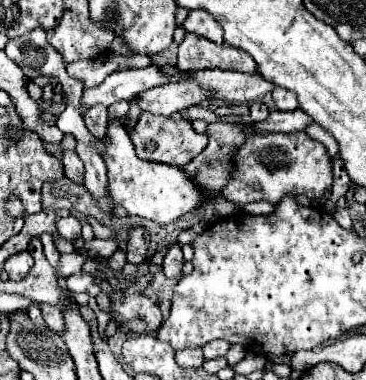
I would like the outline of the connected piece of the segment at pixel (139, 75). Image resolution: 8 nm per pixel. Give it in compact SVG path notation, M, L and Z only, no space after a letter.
M156 66L150 68L132 68L132 70L118 70L112 72L100 86L84 88L84 94L80 98L82 108L92 108L96 104L112 106L122 100L132 100L142 90L162 86L166 82L178 82L178 78L166 78Z

